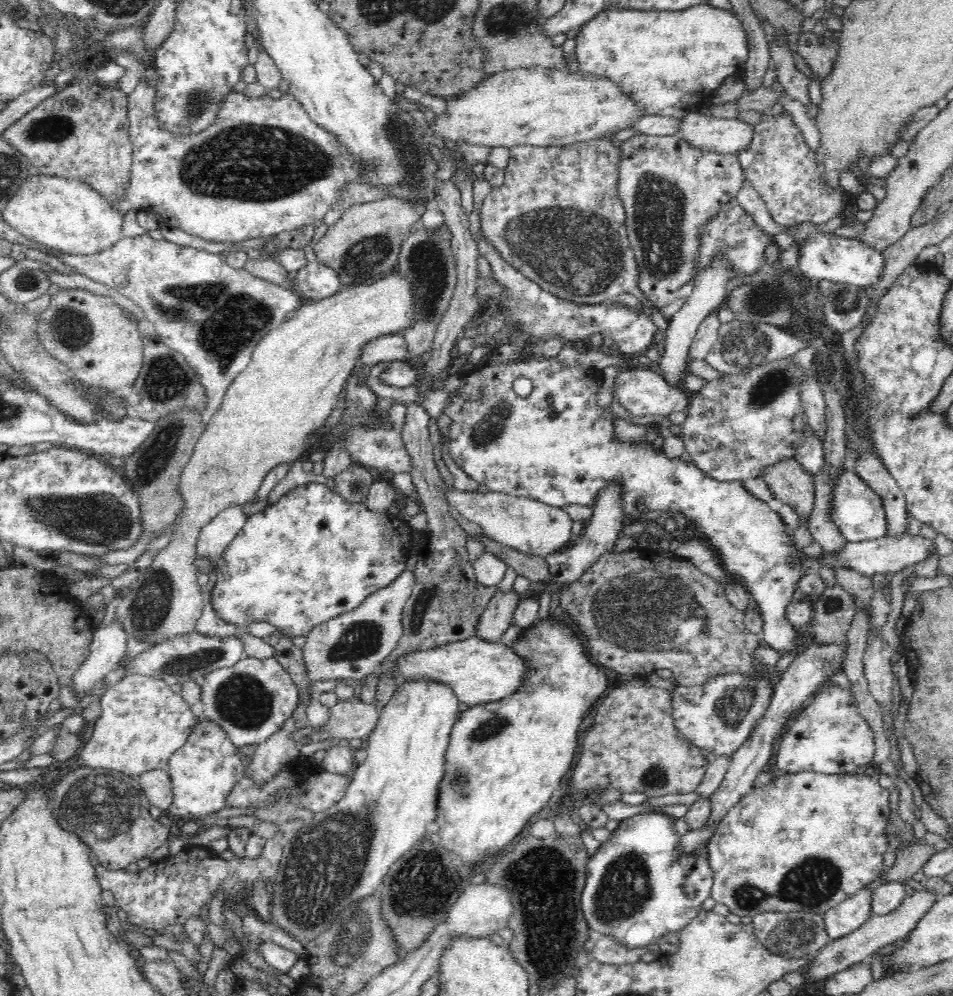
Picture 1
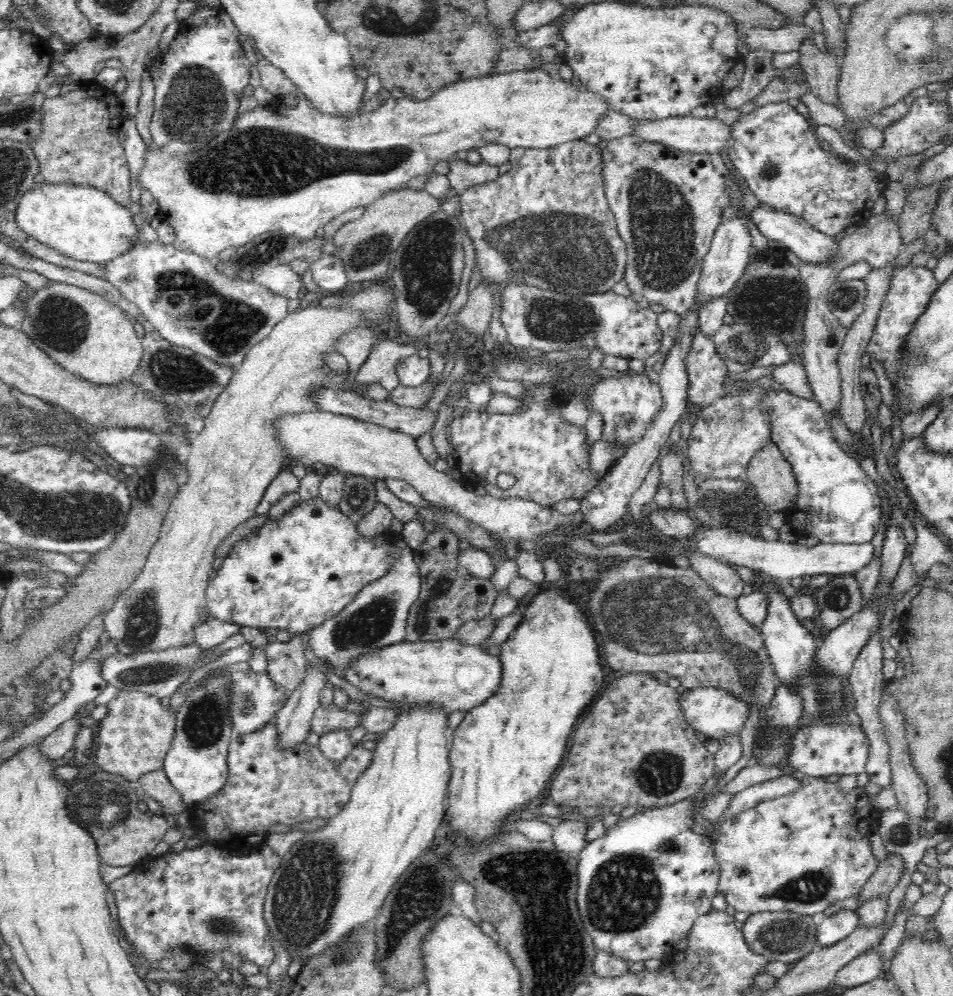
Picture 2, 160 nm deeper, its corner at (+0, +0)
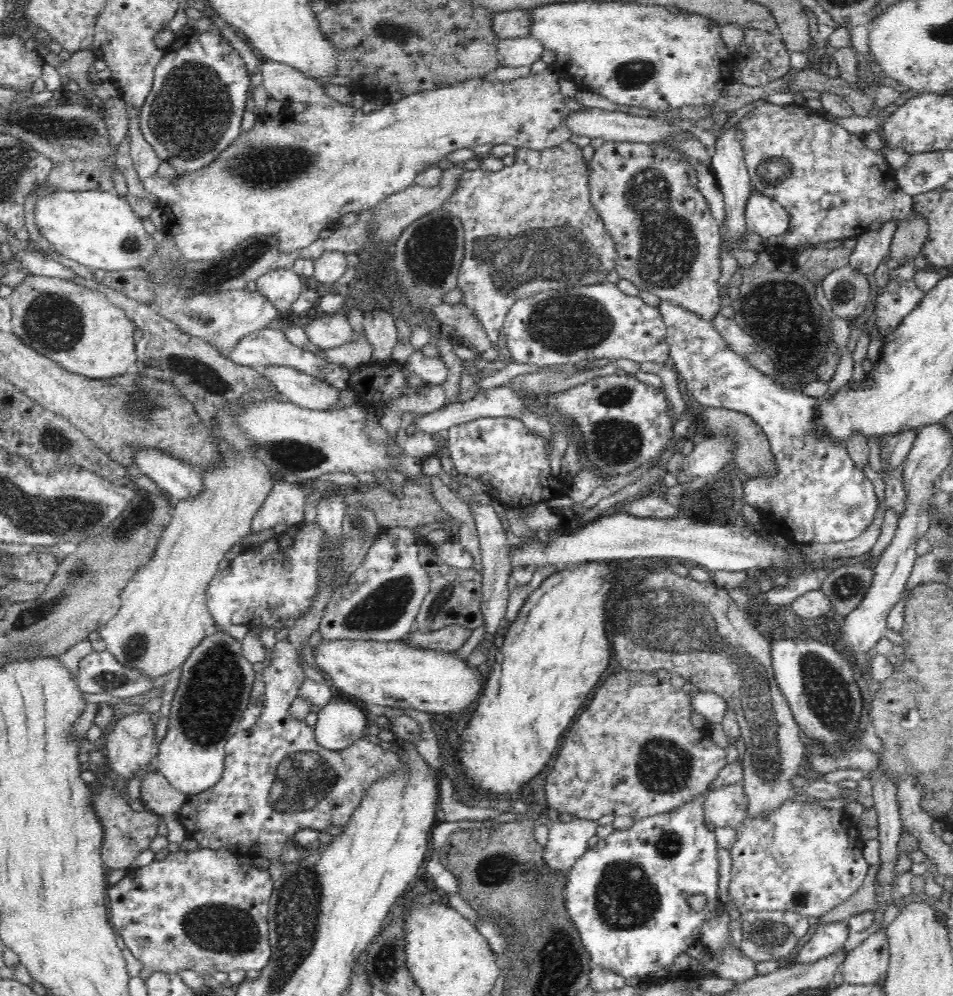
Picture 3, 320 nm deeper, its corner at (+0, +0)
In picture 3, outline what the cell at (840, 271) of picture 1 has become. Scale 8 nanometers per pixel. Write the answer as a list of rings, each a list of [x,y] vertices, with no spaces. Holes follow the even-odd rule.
[[[752,190],[746,206],[749,233],[756,233],[763,239],[780,239],[791,232],[791,217],[788,211],[773,198],[762,196]]]

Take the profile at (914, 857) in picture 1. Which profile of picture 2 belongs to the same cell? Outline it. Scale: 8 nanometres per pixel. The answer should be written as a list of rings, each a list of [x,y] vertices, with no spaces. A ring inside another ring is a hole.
[[[896,853],[892,854],[888,860],[881,860],[876,872],[872,874],[858,894],[858,904],[878,895],[888,896],[898,886],[900,878],[904,874],[904,868],[906,868],[904,859],[902,860],[902,857]]]

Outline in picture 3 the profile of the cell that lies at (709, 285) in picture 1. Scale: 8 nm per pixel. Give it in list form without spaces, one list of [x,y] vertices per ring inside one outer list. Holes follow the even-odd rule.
[[[734,126],[728,130],[724,130],[717,137],[716,150],[710,166],[725,202],[726,216],[721,226],[719,250],[720,252],[728,252],[728,254],[734,254],[736,250],[742,250],[744,242],[748,240],[750,235],[746,219],[746,206],[748,206],[748,200],[752,196],[753,184],[747,165],[745,164],[744,149],[742,149],[742,143],[739,141],[741,137],[742,135],[738,131],[734,131]]]

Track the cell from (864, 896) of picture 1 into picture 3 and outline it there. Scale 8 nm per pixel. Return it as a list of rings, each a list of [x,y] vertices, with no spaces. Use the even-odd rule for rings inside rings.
[[[848,920],[820,924],[810,940],[798,949],[796,956],[790,962],[802,964],[828,956],[844,948],[848,933]]]

